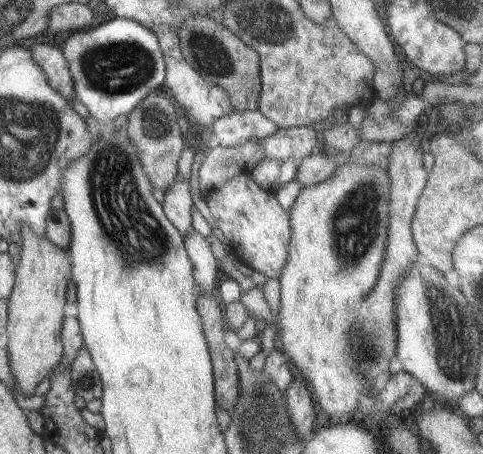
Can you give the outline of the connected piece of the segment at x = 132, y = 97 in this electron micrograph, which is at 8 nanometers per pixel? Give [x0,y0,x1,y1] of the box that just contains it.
[60,16,165,127]

